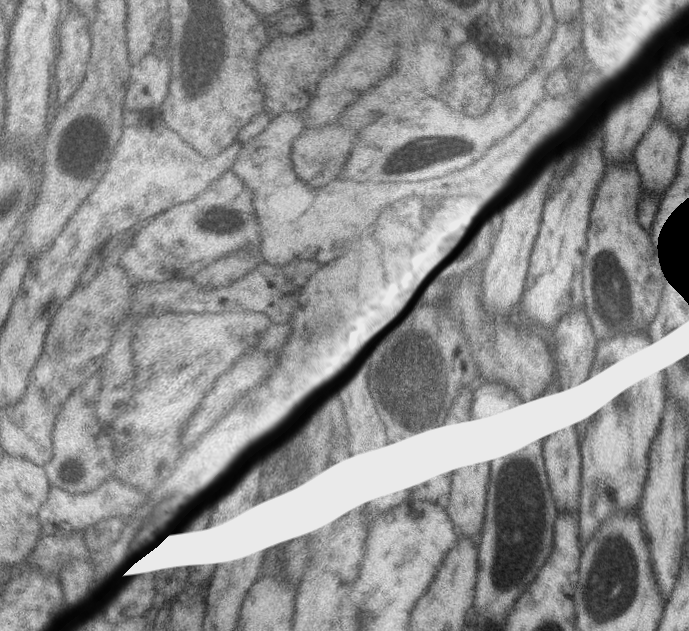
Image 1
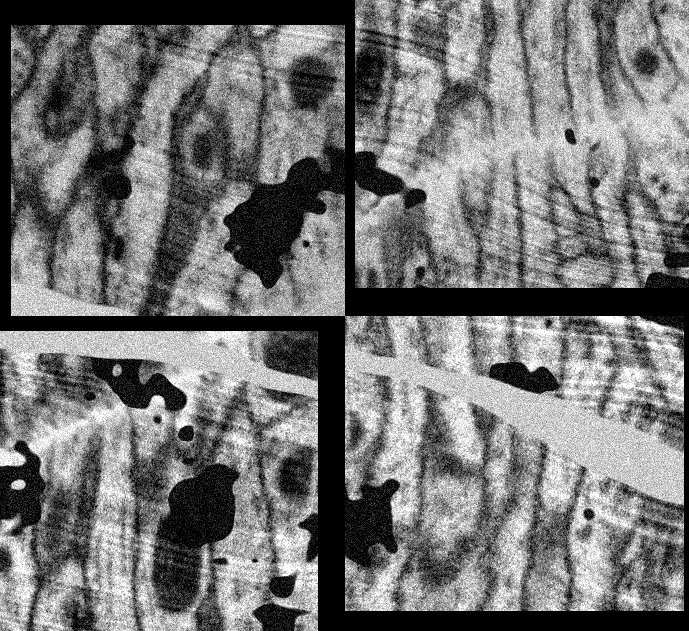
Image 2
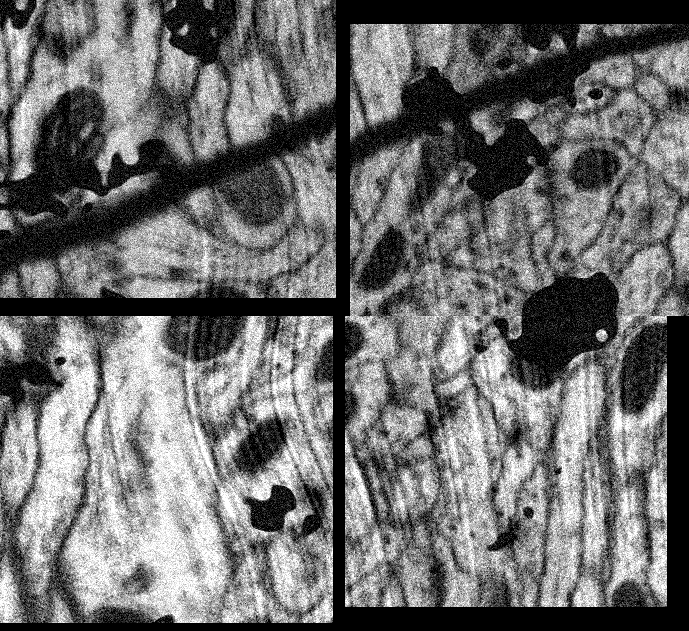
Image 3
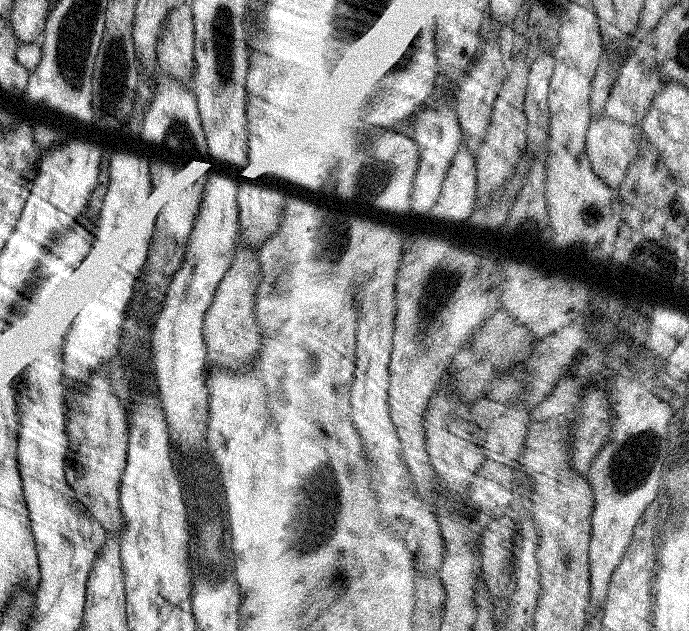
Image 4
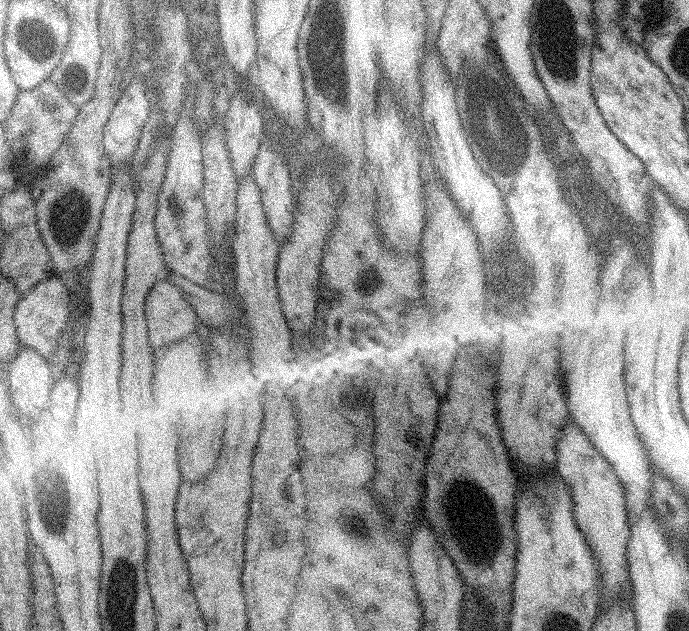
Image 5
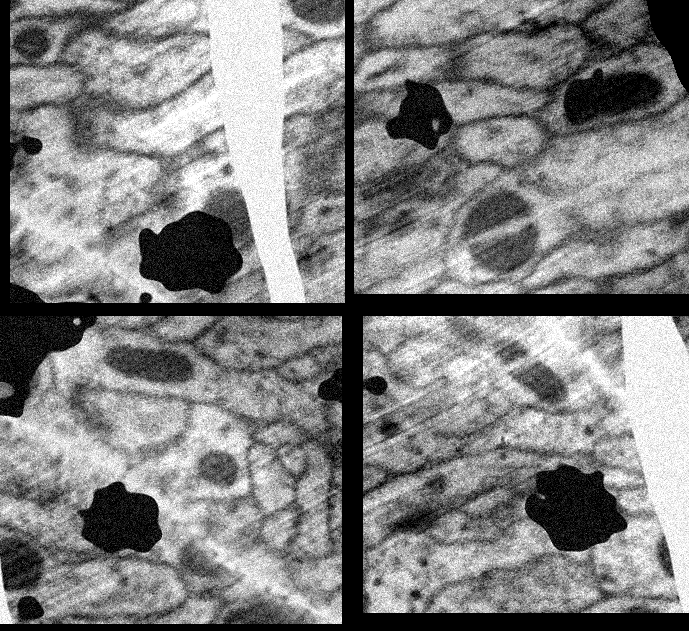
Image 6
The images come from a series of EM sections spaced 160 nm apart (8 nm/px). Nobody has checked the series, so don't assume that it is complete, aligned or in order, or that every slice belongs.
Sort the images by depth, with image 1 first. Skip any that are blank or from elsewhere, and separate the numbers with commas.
1, 3, 6, 4, 5, 2

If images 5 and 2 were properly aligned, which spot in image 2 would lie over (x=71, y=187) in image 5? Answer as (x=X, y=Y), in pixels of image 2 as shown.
(x=663, y=158)

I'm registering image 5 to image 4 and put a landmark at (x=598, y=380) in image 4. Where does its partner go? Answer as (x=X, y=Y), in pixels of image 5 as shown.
(x=117, y=394)

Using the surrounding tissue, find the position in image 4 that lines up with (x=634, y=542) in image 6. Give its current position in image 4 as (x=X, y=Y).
(x=550, y=440)

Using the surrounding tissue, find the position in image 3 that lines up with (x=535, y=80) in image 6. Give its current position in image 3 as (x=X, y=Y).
(x=198, y=103)

